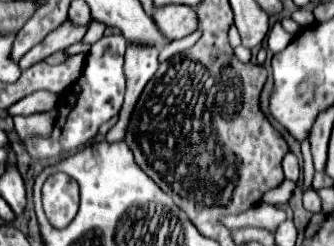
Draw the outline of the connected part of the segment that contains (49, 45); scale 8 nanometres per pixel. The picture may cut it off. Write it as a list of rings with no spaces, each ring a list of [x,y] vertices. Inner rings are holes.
[[[64,22],[62,26],[58,26],[56,30],[52,30],[38,46],[34,46],[28,54],[24,54],[24,58],[20,60],[20,68],[22,70],[28,70],[30,66],[34,66],[36,62],[48,58],[50,54],[58,52],[58,50],[64,50],[76,42],[80,42],[86,34],[86,26],[76,26],[74,22]]]

